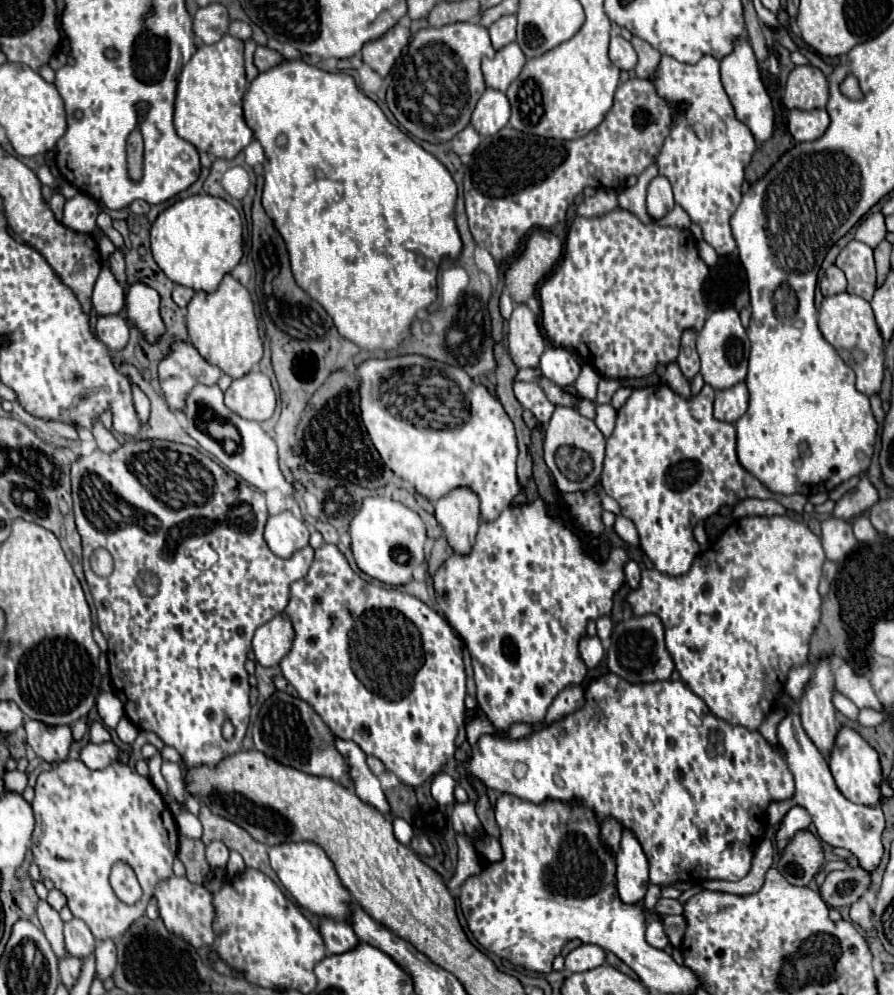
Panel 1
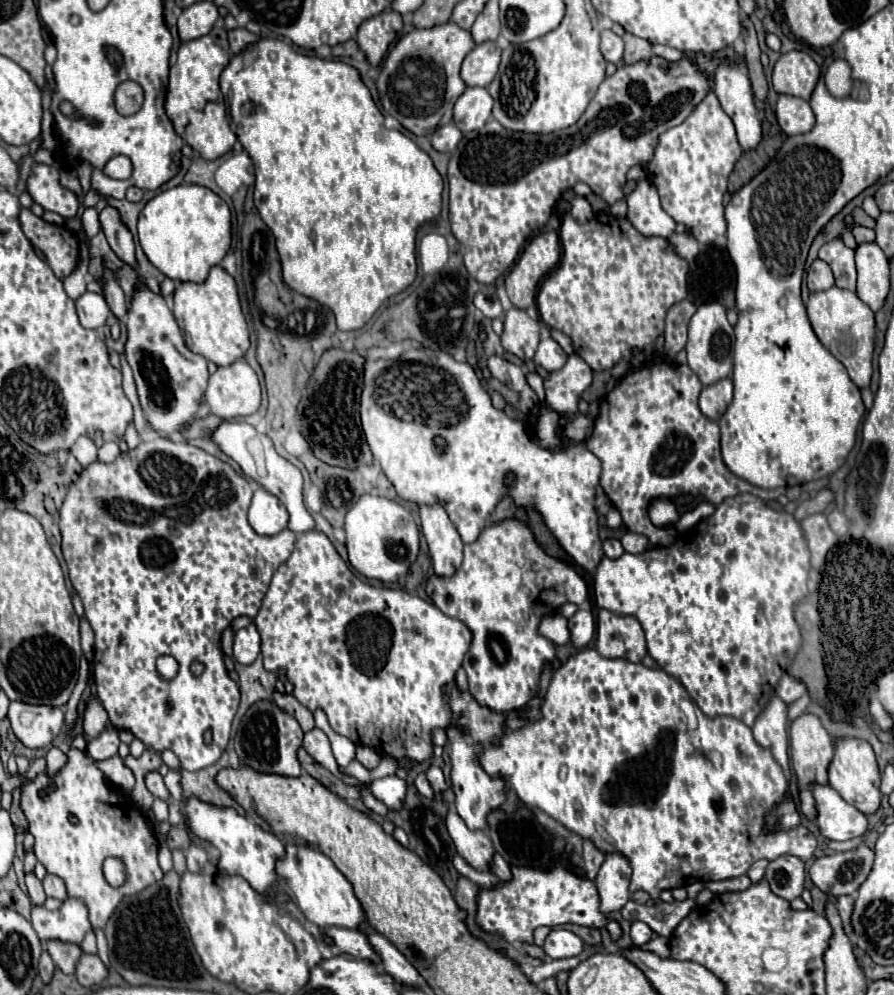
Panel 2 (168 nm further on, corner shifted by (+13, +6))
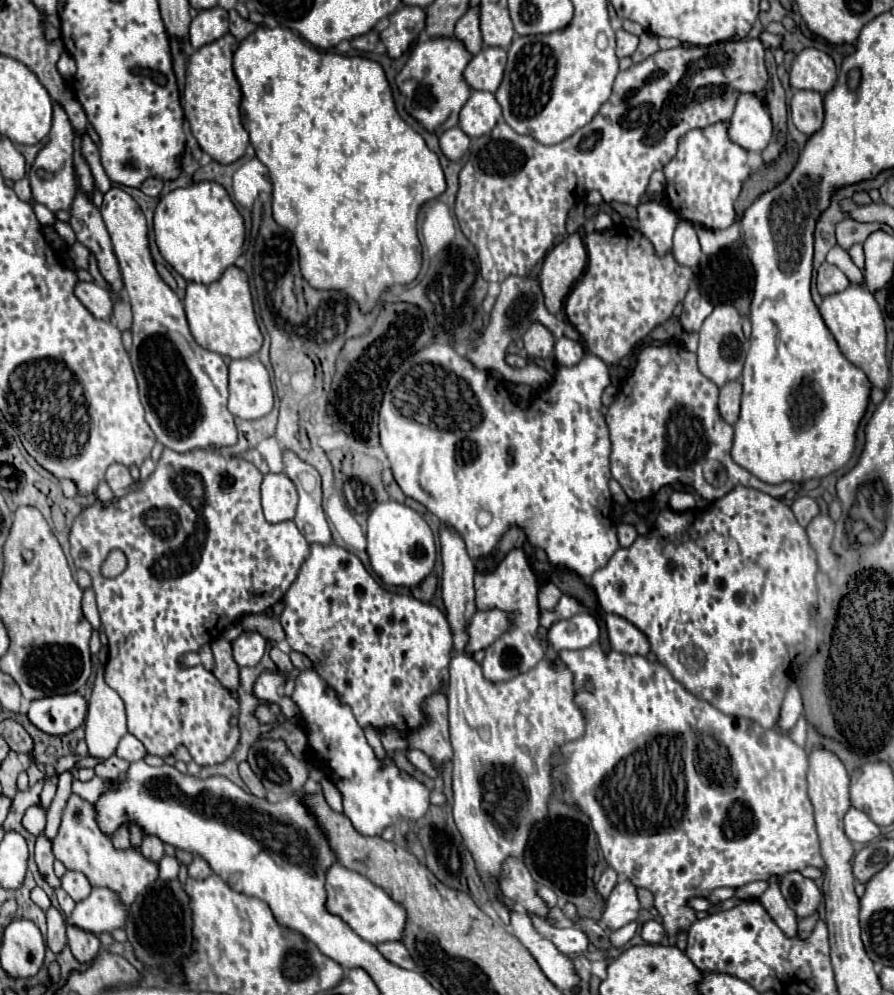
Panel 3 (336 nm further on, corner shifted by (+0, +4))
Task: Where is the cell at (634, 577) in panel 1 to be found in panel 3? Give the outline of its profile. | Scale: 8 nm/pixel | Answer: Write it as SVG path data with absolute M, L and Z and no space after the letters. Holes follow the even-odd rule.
M628 524L618 526L618 540L620 540L620 546L622 548L632 546L636 538L638 538L638 534L636 534L636 528L634 526L628 526Z

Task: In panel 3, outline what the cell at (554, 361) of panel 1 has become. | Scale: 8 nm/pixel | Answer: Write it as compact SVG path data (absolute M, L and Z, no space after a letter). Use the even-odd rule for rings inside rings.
M560 338L554 344L554 358L558 364L562 366L574 366L582 360L584 356L584 348L580 342L574 342L570 338Z

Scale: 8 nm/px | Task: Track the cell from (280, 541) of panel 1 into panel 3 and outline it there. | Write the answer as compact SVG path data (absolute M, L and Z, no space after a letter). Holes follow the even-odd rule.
M266 474L262 482L262 508L270 524L288 522L294 518L298 494L294 484L284 474Z

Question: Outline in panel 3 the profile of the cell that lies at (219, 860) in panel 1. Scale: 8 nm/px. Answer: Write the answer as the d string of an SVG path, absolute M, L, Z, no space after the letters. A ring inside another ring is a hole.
M196 856L196 858L192 860L192 864L188 866L188 874L190 874L192 878L208 878L208 876L212 874L212 868L210 868L210 864L208 864L204 858Z

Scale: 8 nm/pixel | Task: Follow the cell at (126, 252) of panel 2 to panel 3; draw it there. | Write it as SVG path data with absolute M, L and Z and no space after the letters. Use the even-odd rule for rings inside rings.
M112 186L110 192L104 194L104 206L100 212L112 236L124 290L134 312L134 344L128 354L136 372L140 398L146 408L146 422L154 430L156 438L176 452L236 444L238 432L234 416L226 408L228 368L220 354L196 344L180 298L156 272L148 246L146 218L140 206L122 188Z

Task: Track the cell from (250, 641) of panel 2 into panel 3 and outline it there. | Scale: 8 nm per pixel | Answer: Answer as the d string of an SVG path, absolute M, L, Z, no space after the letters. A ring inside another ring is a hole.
M242 632L232 642L232 652L238 666L256 666L266 652L266 640L260 632Z

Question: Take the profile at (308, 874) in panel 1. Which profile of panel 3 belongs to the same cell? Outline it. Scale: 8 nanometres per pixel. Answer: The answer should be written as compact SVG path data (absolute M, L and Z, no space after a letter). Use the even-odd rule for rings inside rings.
M336 862L326 870L324 888L326 888L326 910L334 916L340 916L362 940L378 944L402 938L406 912L382 888L374 886L366 876L348 870Z

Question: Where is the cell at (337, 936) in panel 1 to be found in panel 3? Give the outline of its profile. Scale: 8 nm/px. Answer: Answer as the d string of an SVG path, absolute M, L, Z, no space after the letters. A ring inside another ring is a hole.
M384 942L384 944L376 944L376 948L380 950L380 954L388 962L392 962L400 968L406 968L406 970L414 968L414 962L412 962L412 958L410 958L410 954L402 942Z

